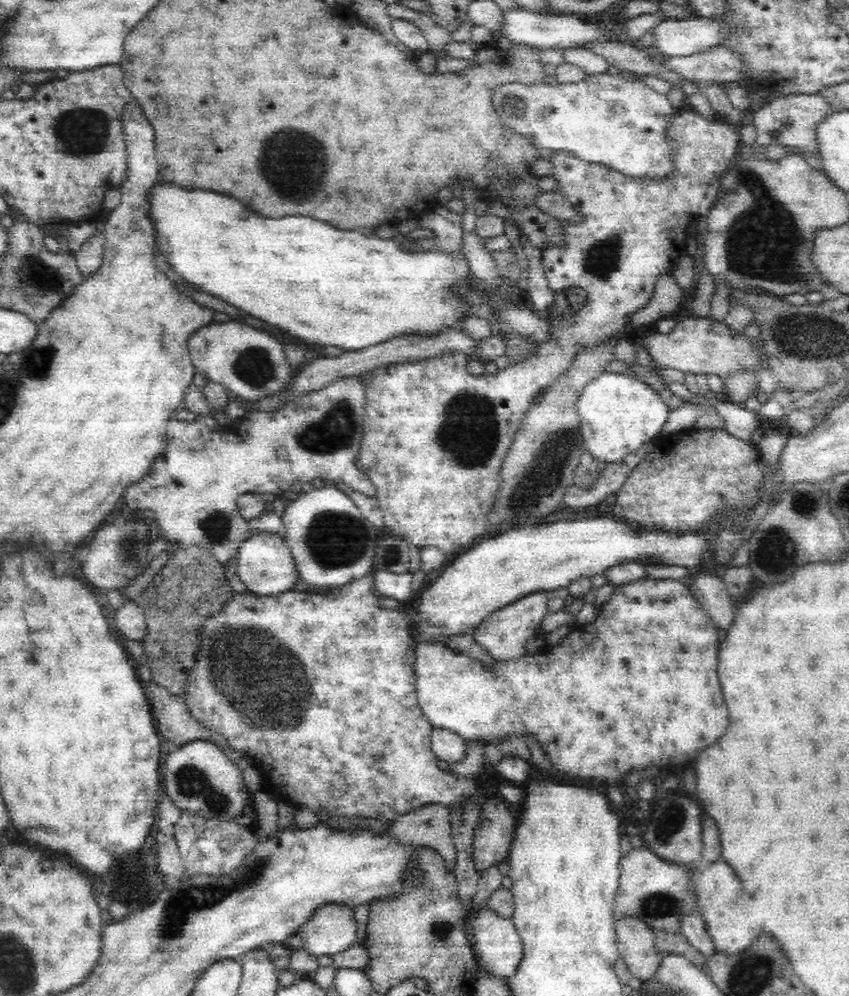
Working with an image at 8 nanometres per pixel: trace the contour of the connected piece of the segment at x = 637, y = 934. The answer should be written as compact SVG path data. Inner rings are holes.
M615 921L615 945L618 956L624 958L630 976L638 980L652 978L661 963L661 955L654 948L653 931L642 921Z

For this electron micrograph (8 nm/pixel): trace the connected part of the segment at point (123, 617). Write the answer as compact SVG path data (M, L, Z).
M131 600L125 601L124 605L115 611L112 621L119 636L127 640L140 642L147 635L143 609Z

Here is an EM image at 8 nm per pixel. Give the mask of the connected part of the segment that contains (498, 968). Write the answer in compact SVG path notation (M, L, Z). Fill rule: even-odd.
M486 907L474 915L474 920L470 925L470 934L476 955L489 966L493 975L504 977L514 972L514 968L518 966L522 958L522 943L510 919L502 918L495 910Z

